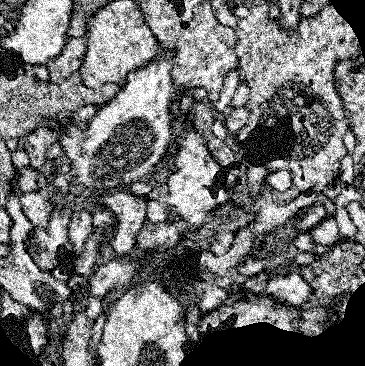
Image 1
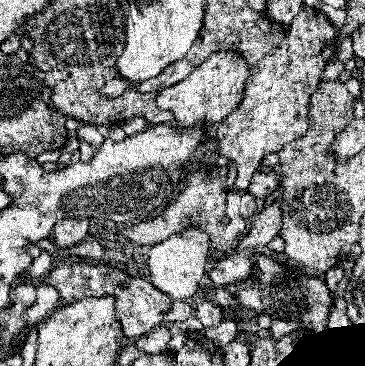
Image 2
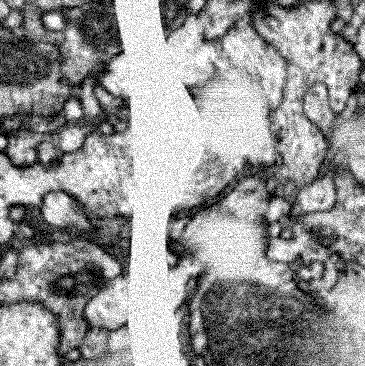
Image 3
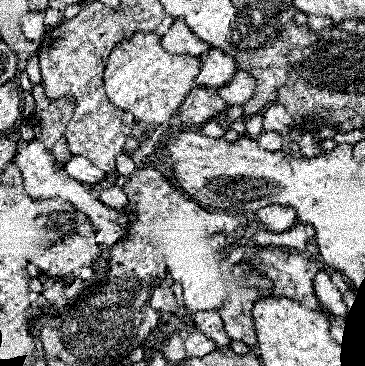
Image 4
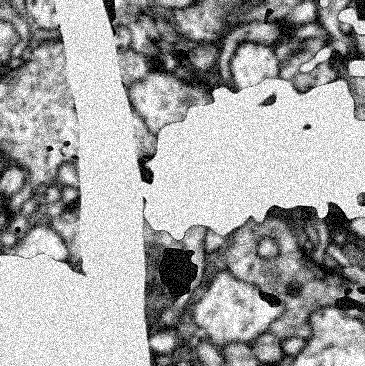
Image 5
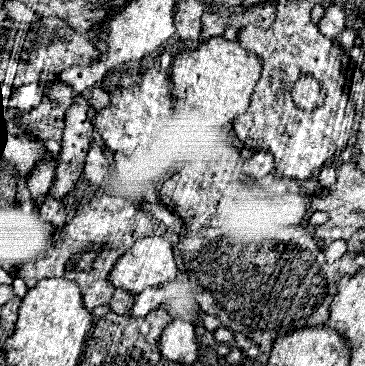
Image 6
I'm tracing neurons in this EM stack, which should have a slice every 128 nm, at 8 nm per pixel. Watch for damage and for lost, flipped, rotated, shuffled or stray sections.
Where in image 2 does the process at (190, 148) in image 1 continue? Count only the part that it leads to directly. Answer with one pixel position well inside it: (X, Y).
(176, 264)

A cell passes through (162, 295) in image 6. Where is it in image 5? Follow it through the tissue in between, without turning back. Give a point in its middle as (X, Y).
(239, 356)

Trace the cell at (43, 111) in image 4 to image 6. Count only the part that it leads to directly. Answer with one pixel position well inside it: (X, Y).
(309, 94)

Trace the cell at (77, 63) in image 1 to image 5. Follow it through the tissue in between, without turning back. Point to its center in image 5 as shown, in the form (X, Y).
(202, 59)

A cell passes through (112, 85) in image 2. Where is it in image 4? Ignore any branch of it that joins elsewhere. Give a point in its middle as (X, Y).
(243, 86)

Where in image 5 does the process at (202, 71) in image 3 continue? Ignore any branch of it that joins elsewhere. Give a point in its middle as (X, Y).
(254, 68)

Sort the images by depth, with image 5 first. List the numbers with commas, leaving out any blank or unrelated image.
5, 6, 3, 4, 2, 1

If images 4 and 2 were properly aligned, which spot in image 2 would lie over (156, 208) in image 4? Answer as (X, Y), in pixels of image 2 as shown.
(198, 208)

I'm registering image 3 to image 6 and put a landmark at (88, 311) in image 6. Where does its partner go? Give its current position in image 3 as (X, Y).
(45, 357)

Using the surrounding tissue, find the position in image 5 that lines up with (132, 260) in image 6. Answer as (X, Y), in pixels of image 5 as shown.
(239, 291)

